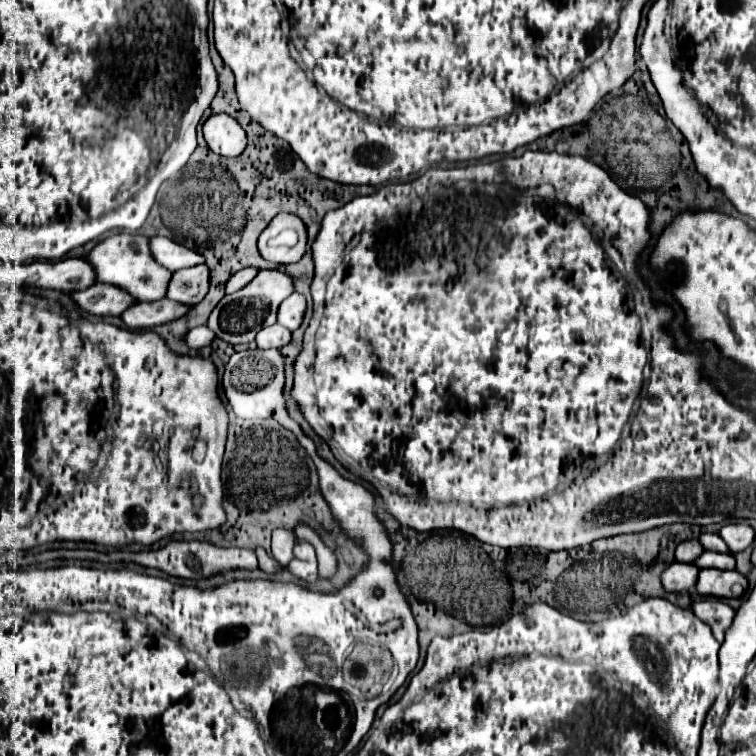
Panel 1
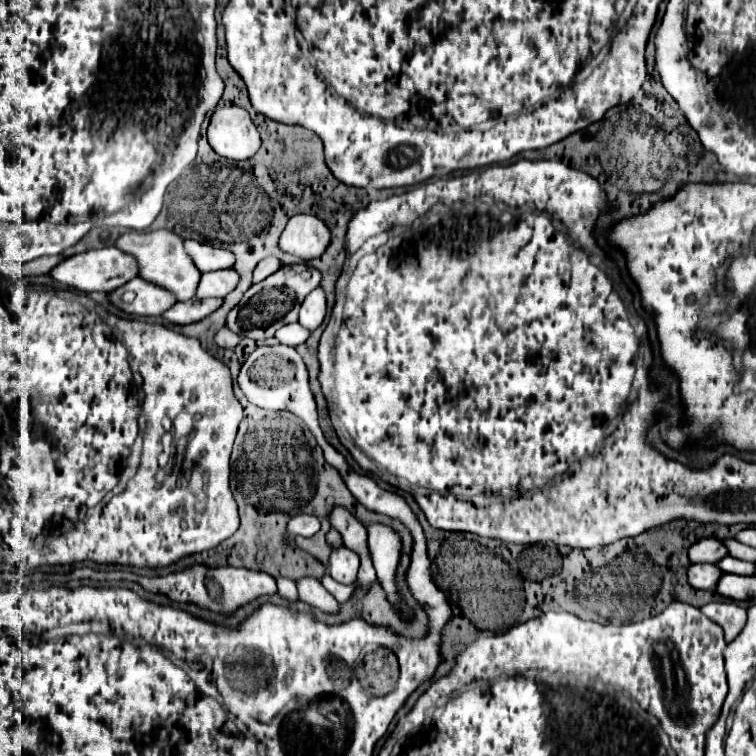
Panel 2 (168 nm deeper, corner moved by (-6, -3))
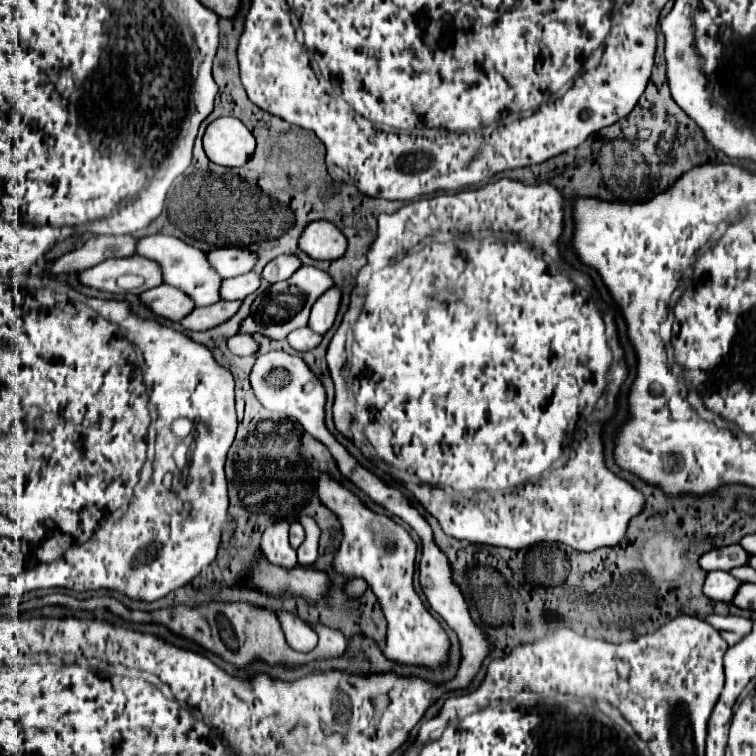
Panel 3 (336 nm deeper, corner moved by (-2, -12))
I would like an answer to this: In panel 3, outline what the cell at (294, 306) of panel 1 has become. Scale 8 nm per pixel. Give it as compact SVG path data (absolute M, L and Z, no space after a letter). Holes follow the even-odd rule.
M330 288L328 292L324 292L316 300L316 304L312 306L308 328L312 328L318 334L324 334L334 324L334 318L336 318L336 312L338 312L338 304L340 304L338 288Z

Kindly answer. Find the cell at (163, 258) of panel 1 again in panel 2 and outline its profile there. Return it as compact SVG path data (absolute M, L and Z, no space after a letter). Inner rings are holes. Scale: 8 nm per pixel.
M186 241L186 251L192 257L192 261L196 263L196 267L202 273L208 271L220 271L220 269L230 269L234 267L234 253L226 251L226 249L218 249L206 243L198 243L198 241Z

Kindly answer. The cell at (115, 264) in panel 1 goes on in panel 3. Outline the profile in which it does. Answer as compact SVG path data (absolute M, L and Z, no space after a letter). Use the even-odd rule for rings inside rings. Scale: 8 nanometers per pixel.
M154 234L154 236L144 236L144 238L138 240L136 254L160 264L164 284L172 284L174 288L180 288L182 292L188 292L188 296L192 296L192 302L196 306L210 306L210 304L220 300L218 288L220 288L222 278L216 276L216 272L210 268L208 260L206 260L206 254L200 248L194 248L194 246L174 238L174 236Z

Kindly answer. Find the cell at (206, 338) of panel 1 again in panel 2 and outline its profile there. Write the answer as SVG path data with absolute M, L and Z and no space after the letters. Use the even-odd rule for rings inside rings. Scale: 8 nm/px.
M222 327L218 333L216 333L216 343L220 345L220 347L224 347L224 349L234 349L238 343L240 343L240 335L238 333L234 333L234 331L230 331L228 327Z

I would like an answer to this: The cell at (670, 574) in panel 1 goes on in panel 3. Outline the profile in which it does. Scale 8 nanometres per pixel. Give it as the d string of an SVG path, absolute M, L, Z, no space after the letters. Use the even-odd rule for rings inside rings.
M708 572L706 582L702 586L702 592L710 598L710 600L722 600L722 602L730 602L736 594L736 588L740 586L740 580L736 580L734 576L730 576L728 572Z

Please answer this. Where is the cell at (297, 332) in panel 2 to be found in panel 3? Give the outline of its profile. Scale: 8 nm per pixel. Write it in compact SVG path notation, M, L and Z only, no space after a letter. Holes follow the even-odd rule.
M300 328L300 330L288 334L288 342L290 342L290 346L296 352L312 350L312 348L316 348L320 344L320 340L322 340L322 336L316 334L316 332L312 332L310 328Z

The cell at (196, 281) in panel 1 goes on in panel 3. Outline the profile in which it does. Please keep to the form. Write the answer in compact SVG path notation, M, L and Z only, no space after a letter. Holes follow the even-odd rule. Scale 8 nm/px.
M254 272L222 280L220 286L220 298L222 300L244 300L248 294L252 294L260 286L260 278Z

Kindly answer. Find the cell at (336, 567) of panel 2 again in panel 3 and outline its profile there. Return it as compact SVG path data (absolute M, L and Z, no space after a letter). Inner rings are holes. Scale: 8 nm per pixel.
M328 474L320 476L320 500L340 518L342 524L342 544L332 560L332 568L338 576L342 578L364 578L368 582L368 586L372 588L372 592L376 594L380 608L386 616L388 622L388 638L386 638L386 646L384 646L384 656L402 664L422 664L428 666L432 670L438 670L444 660L446 660L446 652L448 652L448 638L442 630L442 626L438 624L438 620L426 610L426 606L422 604L422 600L416 596L414 586L412 586L412 574L414 574L414 560L416 560L416 542L410 538L410 534L398 526L392 518L384 516L384 514L374 514L370 512L352 492L348 492L344 486L340 486L336 480L332 480Z

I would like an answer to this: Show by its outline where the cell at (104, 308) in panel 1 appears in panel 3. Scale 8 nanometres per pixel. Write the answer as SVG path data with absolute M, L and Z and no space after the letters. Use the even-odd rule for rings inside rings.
M160 284L156 288L142 292L140 300L156 316L162 316L162 318L172 320L172 322L182 320L194 308L192 300L184 292L180 292L178 288L168 286L168 284Z

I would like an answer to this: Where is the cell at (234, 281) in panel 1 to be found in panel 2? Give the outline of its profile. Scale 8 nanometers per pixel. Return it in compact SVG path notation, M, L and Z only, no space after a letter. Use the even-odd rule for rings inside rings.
M266 257L266 259L262 259L262 261L256 265L256 271L254 271L254 283L260 283L262 279L270 277L270 275L276 273L280 267L282 267L282 263L280 263L280 259L276 259L276 257Z

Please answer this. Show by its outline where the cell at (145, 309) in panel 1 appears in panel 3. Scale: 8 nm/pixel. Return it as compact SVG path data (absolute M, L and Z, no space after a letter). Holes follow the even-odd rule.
M216 302L204 308L194 308L188 316L184 316L184 320L180 320L180 324L186 330L210 330L234 316L238 308L240 302Z

